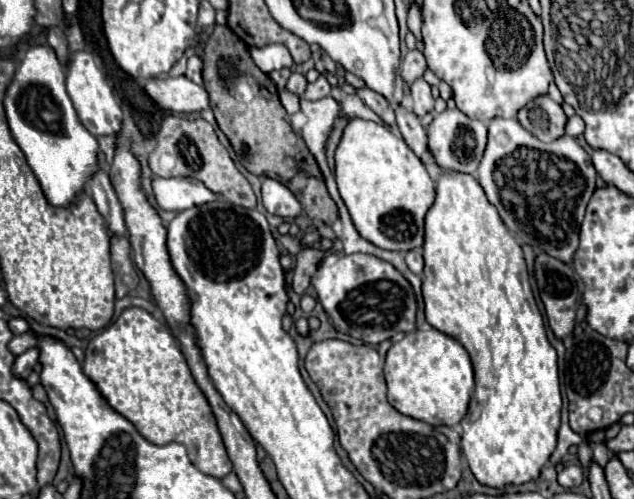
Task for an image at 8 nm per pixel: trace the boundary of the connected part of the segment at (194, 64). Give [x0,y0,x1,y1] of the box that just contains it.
[185,55,203,85]

